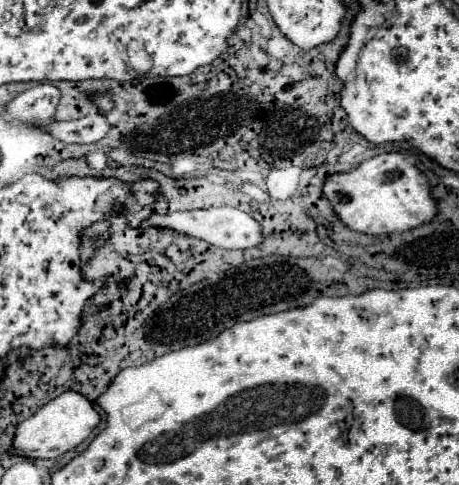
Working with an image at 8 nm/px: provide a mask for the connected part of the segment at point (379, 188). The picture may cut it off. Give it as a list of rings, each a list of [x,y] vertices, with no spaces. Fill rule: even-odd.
[[[383,153],[363,161],[349,173],[329,177],[323,187],[327,199],[331,199],[335,213],[347,227],[367,235],[403,233],[433,221],[439,213],[437,199],[431,193],[429,179],[419,167],[407,163],[401,153]]]

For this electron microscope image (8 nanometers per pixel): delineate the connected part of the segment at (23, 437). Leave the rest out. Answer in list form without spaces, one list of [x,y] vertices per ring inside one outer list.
[[[65,391],[63,395],[55,397],[47,405],[43,405],[33,417],[23,421],[15,431],[13,453],[33,457],[33,459],[57,459],[63,453],[75,449],[83,443],[91,431],[99,425],[101,415],[95,411],[93,403],[77,391]]]

